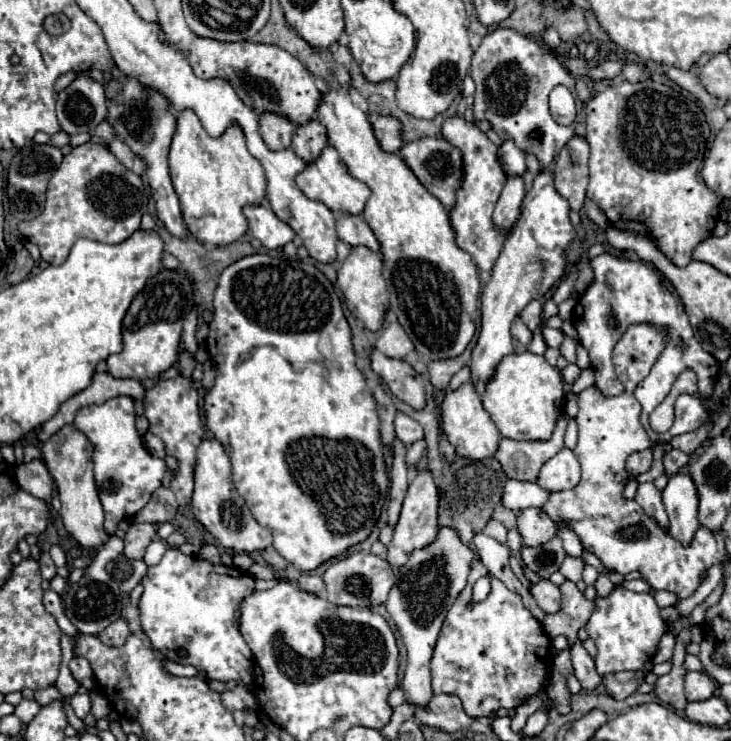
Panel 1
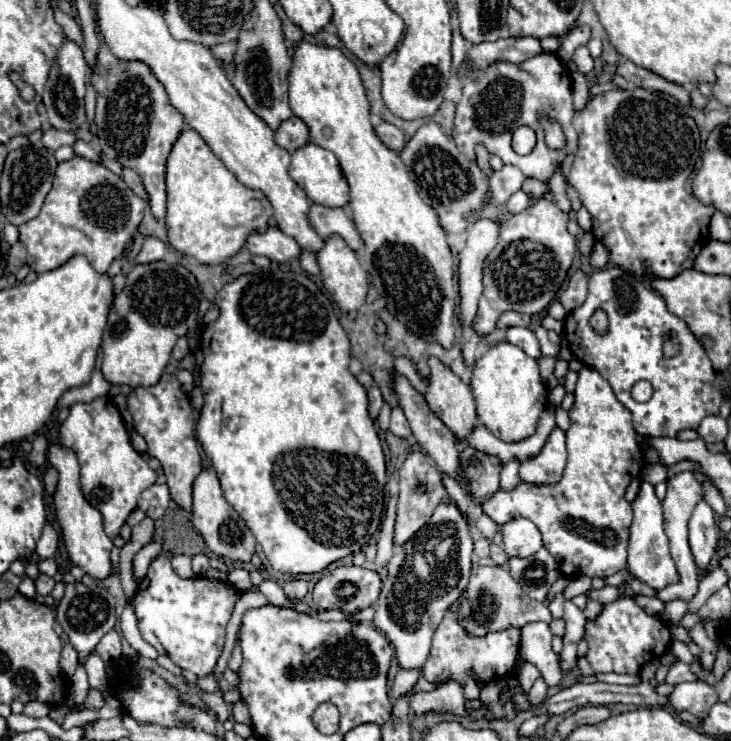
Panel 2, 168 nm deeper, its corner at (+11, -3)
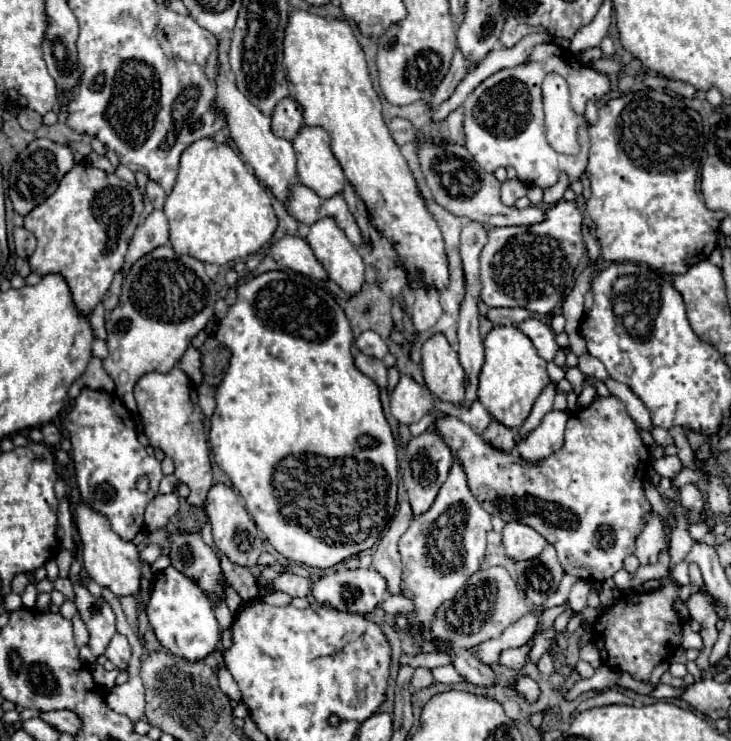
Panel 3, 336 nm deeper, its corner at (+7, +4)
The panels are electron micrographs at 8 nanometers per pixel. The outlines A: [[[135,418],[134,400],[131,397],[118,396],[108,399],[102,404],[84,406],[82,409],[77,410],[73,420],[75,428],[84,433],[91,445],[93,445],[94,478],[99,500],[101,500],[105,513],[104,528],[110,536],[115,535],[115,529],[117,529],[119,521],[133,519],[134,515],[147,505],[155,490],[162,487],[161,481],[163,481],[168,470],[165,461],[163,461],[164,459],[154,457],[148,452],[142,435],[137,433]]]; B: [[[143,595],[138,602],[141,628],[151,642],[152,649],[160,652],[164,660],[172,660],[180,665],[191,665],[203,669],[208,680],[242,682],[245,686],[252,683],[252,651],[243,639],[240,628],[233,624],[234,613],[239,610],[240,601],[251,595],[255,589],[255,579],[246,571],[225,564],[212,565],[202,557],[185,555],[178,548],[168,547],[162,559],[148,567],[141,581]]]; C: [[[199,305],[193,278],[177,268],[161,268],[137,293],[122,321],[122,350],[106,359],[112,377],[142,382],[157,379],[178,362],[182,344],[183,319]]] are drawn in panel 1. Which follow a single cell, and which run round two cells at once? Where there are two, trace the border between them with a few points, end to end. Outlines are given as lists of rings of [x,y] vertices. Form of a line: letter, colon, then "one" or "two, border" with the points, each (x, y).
A: one
B: one
C: one

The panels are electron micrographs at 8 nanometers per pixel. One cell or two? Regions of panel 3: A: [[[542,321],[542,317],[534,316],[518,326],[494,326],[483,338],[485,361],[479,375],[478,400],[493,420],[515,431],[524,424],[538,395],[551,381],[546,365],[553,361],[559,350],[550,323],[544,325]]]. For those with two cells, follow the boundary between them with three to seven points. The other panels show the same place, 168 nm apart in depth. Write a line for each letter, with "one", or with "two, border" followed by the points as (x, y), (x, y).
A: two, border (518, 326), (533, 344), (546, 362)

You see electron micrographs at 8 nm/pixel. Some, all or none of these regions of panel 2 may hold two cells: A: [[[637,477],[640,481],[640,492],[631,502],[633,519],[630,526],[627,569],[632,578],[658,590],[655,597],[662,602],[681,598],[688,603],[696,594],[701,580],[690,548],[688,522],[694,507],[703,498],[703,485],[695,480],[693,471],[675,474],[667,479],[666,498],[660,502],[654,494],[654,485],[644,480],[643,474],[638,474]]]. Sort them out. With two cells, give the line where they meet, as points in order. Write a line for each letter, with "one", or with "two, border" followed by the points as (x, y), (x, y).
A: two, border (661, 501), (663, 532), (669, 541), (668, 549), (679, 573), (679, 581), (658, 590)

